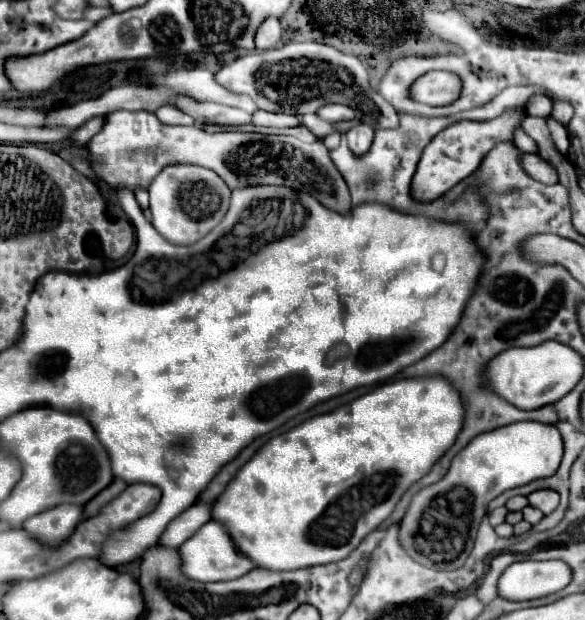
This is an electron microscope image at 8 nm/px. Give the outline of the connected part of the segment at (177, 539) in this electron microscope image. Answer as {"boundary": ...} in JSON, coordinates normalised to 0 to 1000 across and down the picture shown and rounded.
{"boundary":[[[350,813],[350,816],[326,816],[313,829],[306,829],[296,842],[289,842],[282,858],[272,865],[272,881],[306,884],[320,868],[326,868],[326,861],[333,861],[333,855],[340,848],[357,842],[354,816],[357,813]]]}

